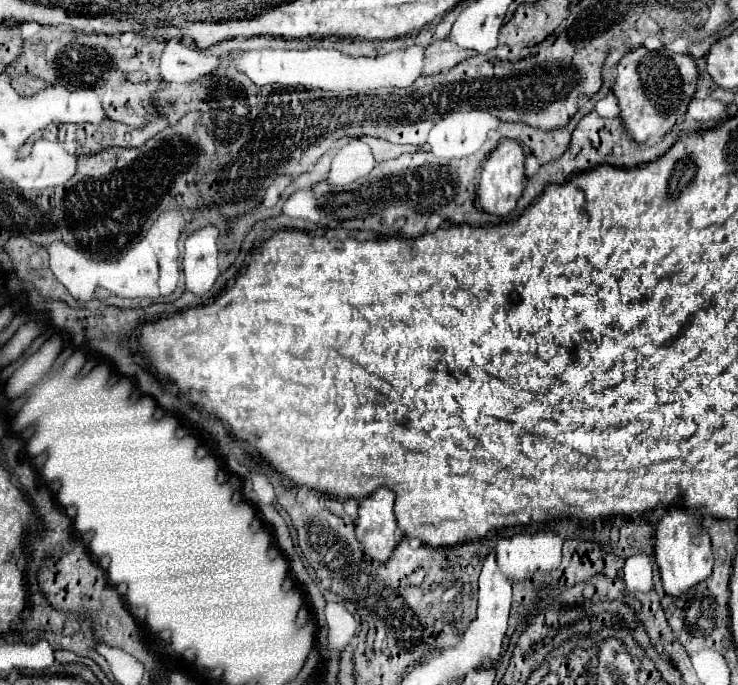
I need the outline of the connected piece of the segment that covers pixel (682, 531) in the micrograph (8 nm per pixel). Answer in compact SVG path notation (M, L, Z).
M672 506L666 510L666 514L660 518L656 526L656 564L660 568L660 576L664 582L664 590L672 596L680 596L688 592L692 586L702 582L712 574L714 566L714 554L708 532L704 532L702 518L696 518L696 514L688 514L688 510L680 510L680 506Z

